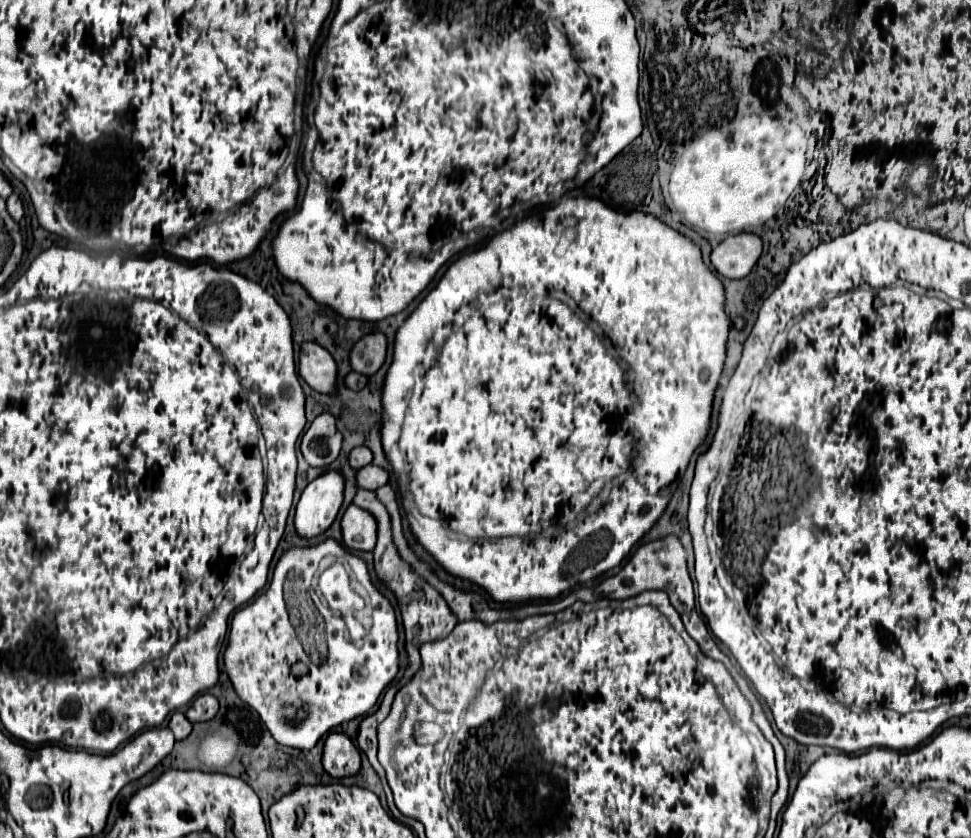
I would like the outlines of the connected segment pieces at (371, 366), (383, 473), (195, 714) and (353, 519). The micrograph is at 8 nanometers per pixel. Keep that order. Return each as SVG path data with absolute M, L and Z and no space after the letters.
M382 332L364 336L350 352L352 370L366 376L376 374L386 360L386 350L388 350L388 338Z
M368 464L366 468L358 470L356 480L358 480L358 486L360 486L360 488L376 490L376 488L386 486L386 484L390 482L390 474L388 474L388 470L384 470L384 468L378 468L378 466Z
M200 694L186 710L186 718L190 722L206 722L212 720L216 712L218 712L218 700L212 694Z
M354 504L348 506L342 518L342 538L350 550L374 550L376 546L376 518Z

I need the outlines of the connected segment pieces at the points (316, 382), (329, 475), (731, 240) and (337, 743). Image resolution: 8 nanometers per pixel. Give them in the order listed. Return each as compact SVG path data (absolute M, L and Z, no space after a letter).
M304 342L300 350L300 376L322 394L336 394L338 366L328 350L314 342Z
M328 470L312 480L296 506L296 530L304 538L322 534L336 518L344 500L344 474Z
M756 234L726 236L712 248L710 262L718 274L726 278L744 278L762 254L762 240Z
M334 732L326 738L322 764L332 778L344 778L358 774L362 762L360 762L360 752L352 744L352 740L346 734Z

